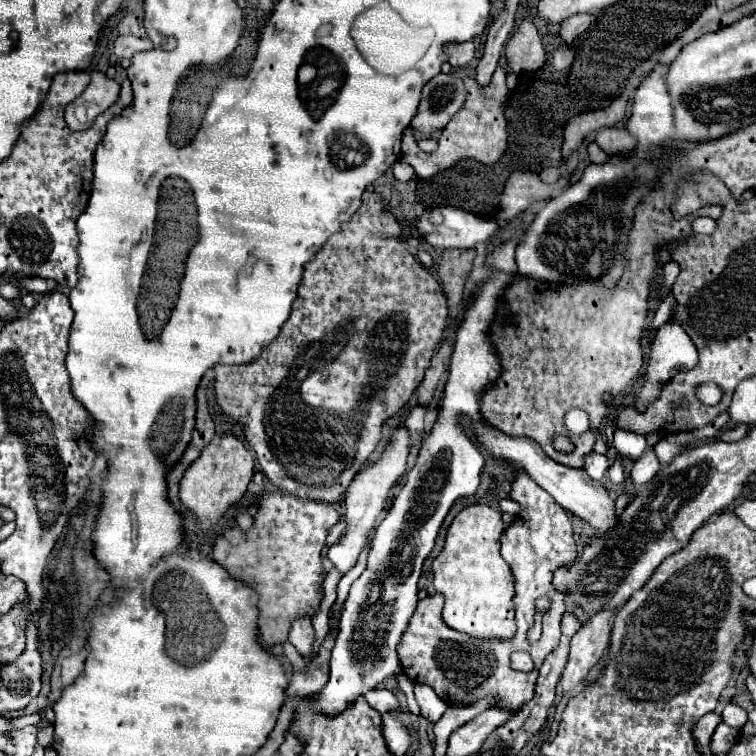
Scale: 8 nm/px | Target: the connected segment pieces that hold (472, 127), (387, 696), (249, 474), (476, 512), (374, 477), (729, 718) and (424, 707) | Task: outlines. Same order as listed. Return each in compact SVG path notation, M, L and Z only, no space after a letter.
M501 67L495 69L491 83L487 87L479 87L477 81L465 77L465 85L467 85L467 101L465 107L451 119L451 123L441 131L439 143L437 143L437 151L433 153L425 153L417 147L415 141L415 131L409 127L403 133L403 159L415 167L415 173L421 179L433 177L435 173L453 167L457 161L461 159L477 159L479 163L495 163L505 147L507 147L507 123L505 123L505 103L509 97L509 89L505 85L505 71Z
M373 689L365 695L365 699L379 713L397 713L397 715L401 715L401 711L397 709L399 705L397 705L395 695L387 689Z
M225 435L223 439L211 441L203 447L199 459L185 471L179 485L181 501L197 517L201 529L209 529L211 525L215 525L227 509L235 507L241 501L249 481L253 479L253 469L253 453L247 447L243 447L241 441L233 435Z
M469 505L451 523L447 543L433 561L435 589L445 597L443 621L447 627L473 639L509 639L515 635L513 575L499 553L499 537L505 531L501 513L489 505Z
M405 425L393 429L393 435L391 435L391 443L389 447L383 451L383 455L367 465L365 469L361 469L355 479L351 481L351 485L347 487L347 493L345 493L345 505L347 505L347 513L345 513L345 521L347 521L347 529L345 529L345 535L339 543L335 543L333 547L329 547L329 553L327 557L331 559L331 563L341 571L341 573L347 573L359 553L363 551L363 545L367 541L367 533L373 531L373 527L377 525L379 521L379 515L383 511L383 503L387 501L387 495L391 491L391 487L397 483L397 479L405 473L407 469L407 457L409 457L409 451L411 451L411 441L409 441L409 431Z
M727 705L723 709L723 721L735 729L741 729L747 723L747 711L739 705Z
M415 685L415 699L421 707L421 715L431 723L437 723L447 709L447 703L427 685Z

